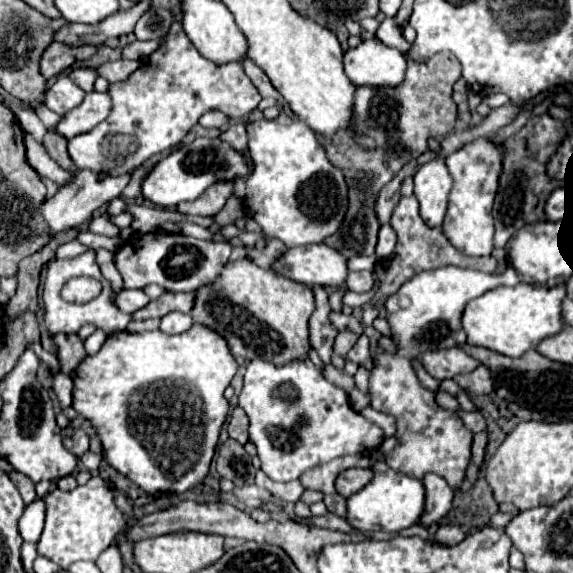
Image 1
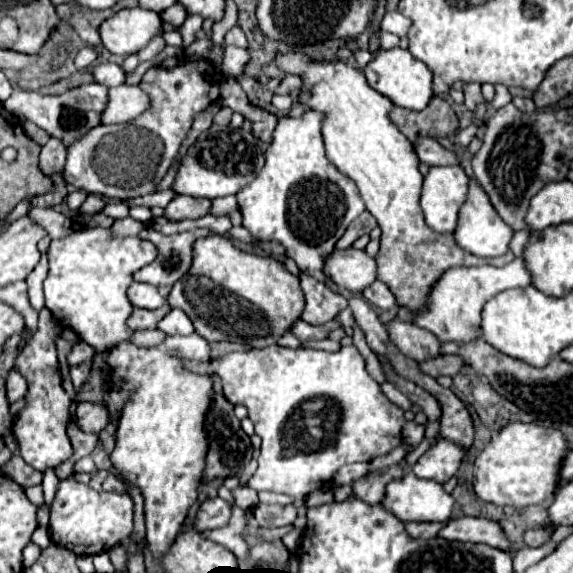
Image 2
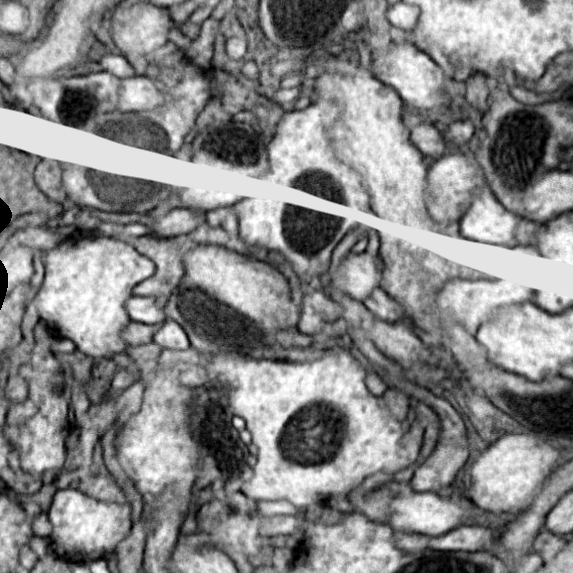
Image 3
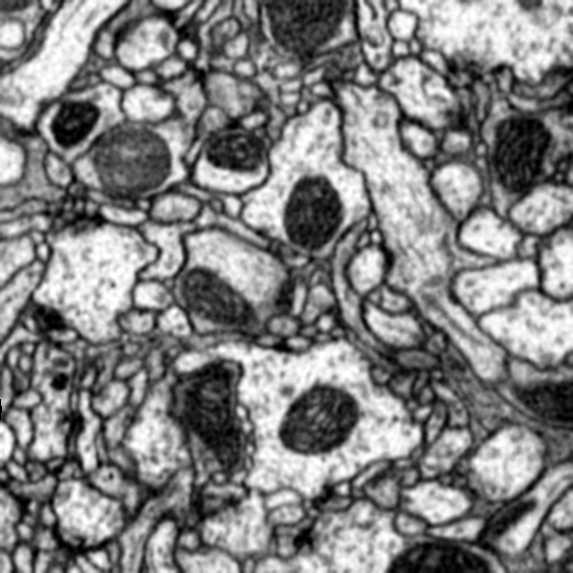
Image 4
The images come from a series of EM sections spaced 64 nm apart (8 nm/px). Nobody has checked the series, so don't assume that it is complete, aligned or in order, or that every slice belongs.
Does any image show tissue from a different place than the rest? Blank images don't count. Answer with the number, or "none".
none

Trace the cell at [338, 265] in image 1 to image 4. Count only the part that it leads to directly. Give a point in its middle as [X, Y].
[369, 269]

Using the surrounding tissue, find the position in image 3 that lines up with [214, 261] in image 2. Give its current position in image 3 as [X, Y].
[210, 276]

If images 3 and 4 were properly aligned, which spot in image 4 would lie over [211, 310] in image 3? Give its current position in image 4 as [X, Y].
[215, 295]

